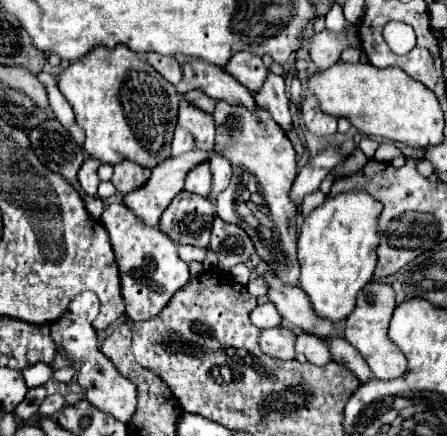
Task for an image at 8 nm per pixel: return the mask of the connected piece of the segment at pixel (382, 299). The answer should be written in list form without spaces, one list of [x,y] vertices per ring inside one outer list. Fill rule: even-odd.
[[[368,282],[356,300],[356,308],[352,310],[352,316],[346,320],[346,330],[344,336],[346,340],[358,348],[358,352],[364,356],[368,362],[374,378],[378,380],[396,380],[406,372],[406,356],[400,354],[400,348],[396,348],[388,340],[388,324],[394,312],[394,290],[390,284],[378,284],[378,282]]]

